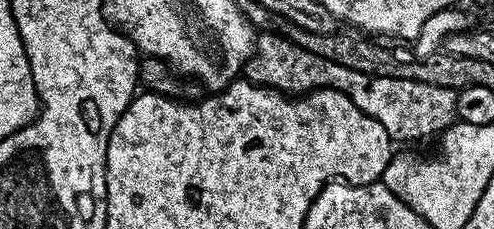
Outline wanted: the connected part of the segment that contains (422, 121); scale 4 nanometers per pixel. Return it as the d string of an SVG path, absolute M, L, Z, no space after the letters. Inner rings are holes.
M262 31L257 34L254 43L254 56L248 59L244 70L245 80L252 82L254 85L265 85L267 89L273 89L287 95L305 95L311 89L335 89L344 95L348 95L348 99L352 99L352 103L356 103L356 107L360 107L360 111L364 111L364 115L372 115L372 119L376 119L388 131L391 142L398 141L418 141L421 137L430 137L433 135L441 135L448 126L455 124L457 118L457 97L455 90L448 87L432 87L432 83L416 83L412 79L380 79L376 75L364 75L364 71L351 71L349 67L340 67L340 63L332 63L332 59L320 59L320 55L312 55L312 51L304 51L304 47L296 47L296 43L292 43L288 38L282 37L279 33L271 33Z

